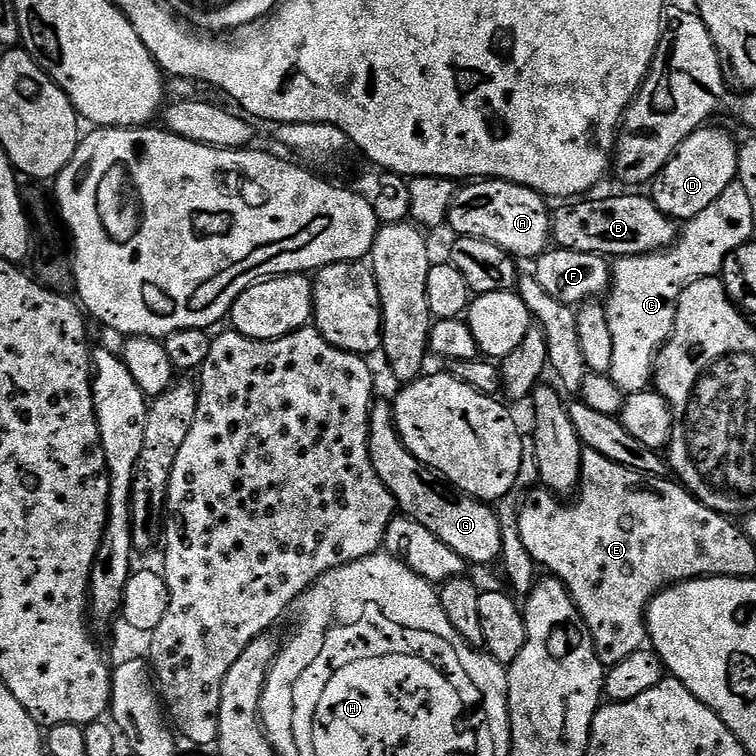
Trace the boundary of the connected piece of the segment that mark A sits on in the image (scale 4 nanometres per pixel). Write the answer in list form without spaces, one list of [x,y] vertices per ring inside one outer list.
[[[480,178],[465,184],[468,185],[457,191],[447,213],[447,227],[452,227],[456,236],[473,236],[494,242],[494,246],[521,261],[531,261],[549,247],[552,218],[549,201],[540,193],[521,184],[495,178]]]

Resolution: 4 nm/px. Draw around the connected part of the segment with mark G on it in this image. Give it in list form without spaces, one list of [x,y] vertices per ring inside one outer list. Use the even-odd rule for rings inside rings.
[[[377,399],[372,405],[371,419],[368,422],[368,449],[370,450],[370,462],[374,466],[378,478],[395,498],[397,509],[409,520],[416,520],[422,526],[426,526],[426,530],[430,530],[430,534],[434,534],[439,540],[446,542],[446,546],[450,546],[450,550],[454,550],[454,554],[458,554],[469,565],[492,563],[495,565],[501,559],[503,534],[500,530],[497,509],[491,503],[475,500],[473,496],[465,496],[463,492],[438,478],[437,473],[433,472],[431,468],[427,468],[418,458],[414,458],[414,454],[410,454],[408,447],[400,440],[400,433],[396,430],[392,415],[392,404],[389,401]]]

